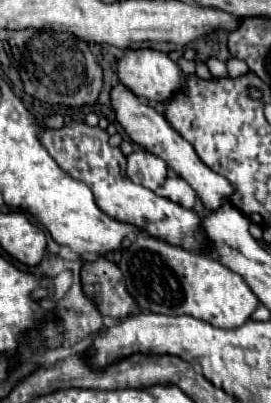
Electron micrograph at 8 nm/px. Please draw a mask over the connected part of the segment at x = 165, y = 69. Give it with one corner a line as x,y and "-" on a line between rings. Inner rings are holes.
129,50
117,62
119,80
139,98
165,102
177,90
177,64
157,50

